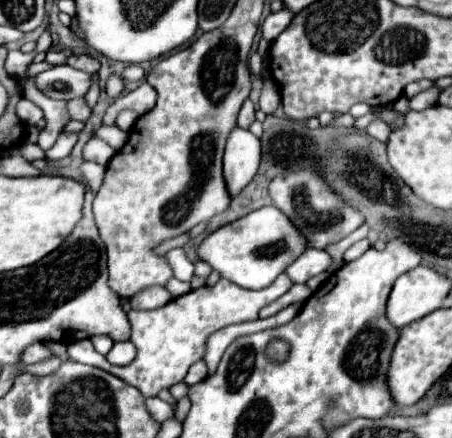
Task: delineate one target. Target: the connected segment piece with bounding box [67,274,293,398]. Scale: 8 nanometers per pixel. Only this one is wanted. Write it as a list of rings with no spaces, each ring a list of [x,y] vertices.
[[[281,274],[281,276],[277,276],[277,280],[269,288],[247,290],[247,288],[241,288],[241,286],[233,284],[231,280],[221,278],[215,286],[203,286],[203,288],[191,290],[191,292],[171,300],[163,308],[157,308],[157,310],[131,310],[129,312],[131,328],[133,328],[131,342],[137,346],[137,356],[129,366],[109,364],[105,356],[95,352],[95,348],[91,346],[91,340],[79,340],[79,342],[69,344],[67,354],[75,362],[101,368],[101,370],[125,380],[127,384],[137,386],[137,390],[145,398],[157,396],[159,390],[181,382],[191,364],[195,364],[197,360],[203,360],[207,338],[213,332],[217,332],[217,330],[221,330],[221,328],[225,328],[229,324],[257,320],[259,310],[263,306],[267,306],[269,302],[277,300],[279,296],[283,296],[291,288],[291,284],[293,282],[285,274]]]

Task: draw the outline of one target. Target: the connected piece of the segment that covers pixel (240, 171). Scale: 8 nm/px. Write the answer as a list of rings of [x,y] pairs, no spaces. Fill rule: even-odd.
[[[239,126],[233,128],[223,156],[223,178],[229,196],[237,196],[249,184],[249,180],[253,180],[259,162],[261,162],[259,140],[249,130],[243,130]]]

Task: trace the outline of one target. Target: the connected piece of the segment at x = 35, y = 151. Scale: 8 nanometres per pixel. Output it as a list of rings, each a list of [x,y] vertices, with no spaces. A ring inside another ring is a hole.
[[[23,144],[23,146],[21,146],[21,154],[23,154],[29,162],[33,162],[33,160],[37,160],[37,158],[45,158],[45,152],[43,152],[37,144]]]

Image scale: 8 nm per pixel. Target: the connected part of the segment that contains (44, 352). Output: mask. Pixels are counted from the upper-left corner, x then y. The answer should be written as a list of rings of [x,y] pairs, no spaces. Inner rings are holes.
[[[31,344],[29,348],[25,348],[21,358],[23,358],[25,364],[37,364],[37,362],[47,360],[51,356],[55,356],[55,354],[51,352],[51,348],[47,344]]]

